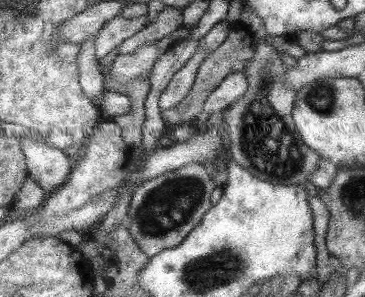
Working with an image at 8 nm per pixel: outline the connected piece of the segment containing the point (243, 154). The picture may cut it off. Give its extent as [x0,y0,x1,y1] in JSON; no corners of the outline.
[222,39,321,185]

